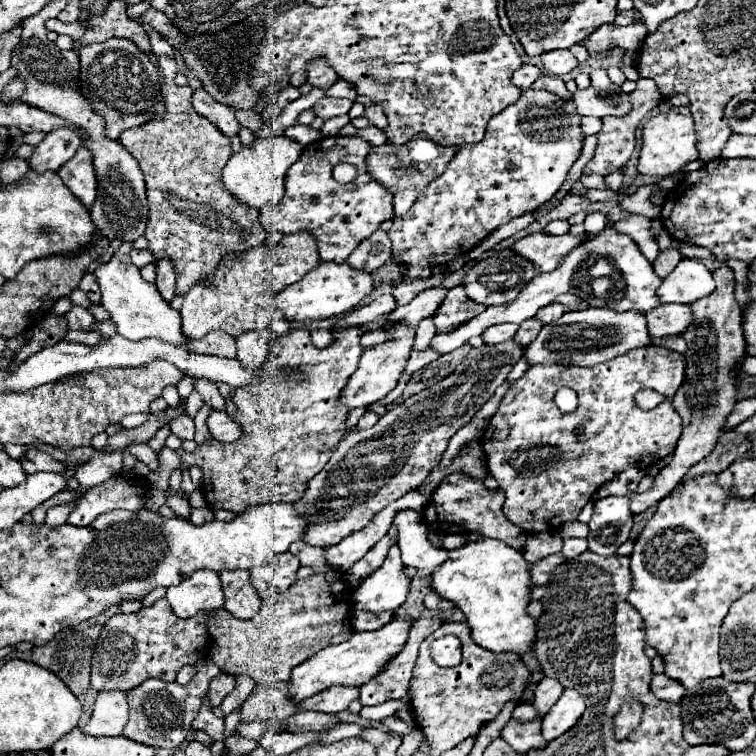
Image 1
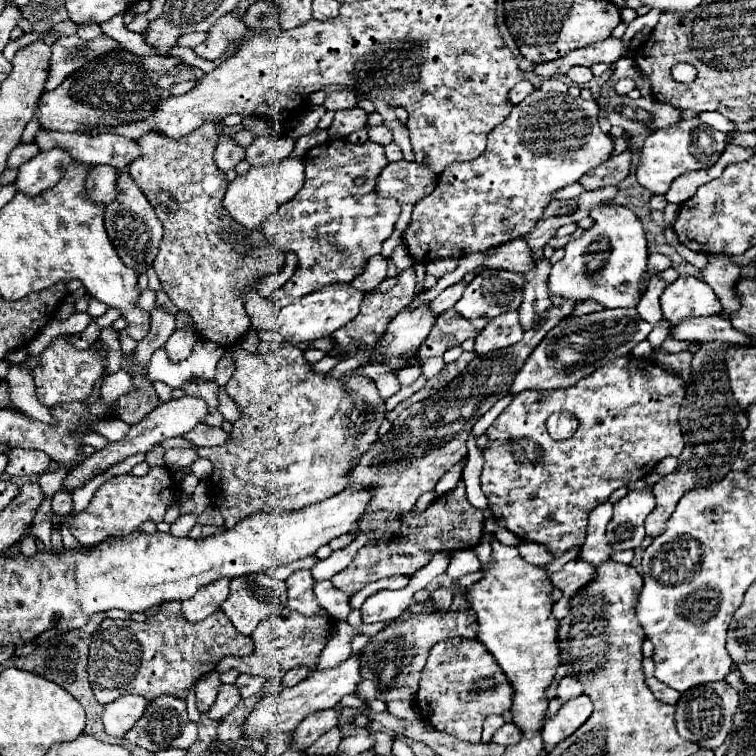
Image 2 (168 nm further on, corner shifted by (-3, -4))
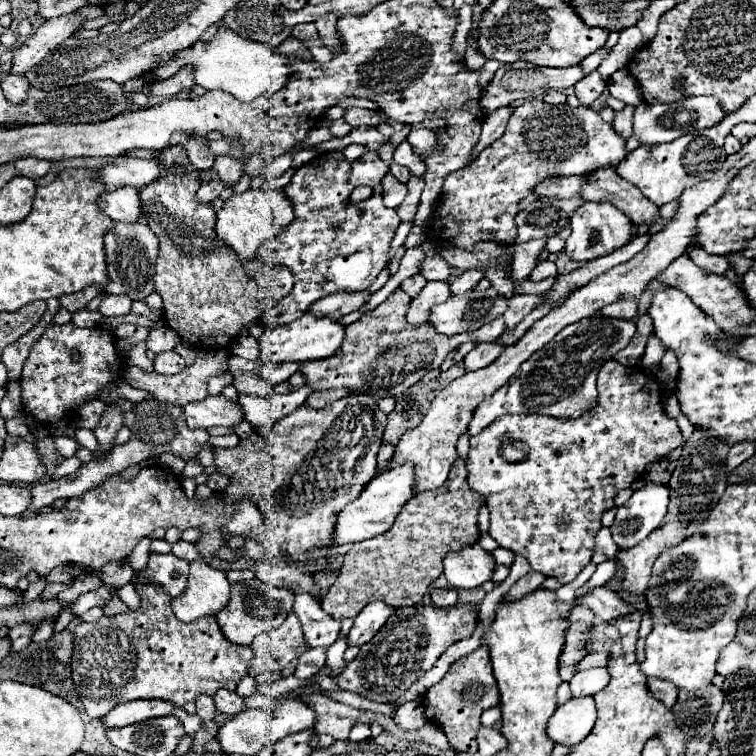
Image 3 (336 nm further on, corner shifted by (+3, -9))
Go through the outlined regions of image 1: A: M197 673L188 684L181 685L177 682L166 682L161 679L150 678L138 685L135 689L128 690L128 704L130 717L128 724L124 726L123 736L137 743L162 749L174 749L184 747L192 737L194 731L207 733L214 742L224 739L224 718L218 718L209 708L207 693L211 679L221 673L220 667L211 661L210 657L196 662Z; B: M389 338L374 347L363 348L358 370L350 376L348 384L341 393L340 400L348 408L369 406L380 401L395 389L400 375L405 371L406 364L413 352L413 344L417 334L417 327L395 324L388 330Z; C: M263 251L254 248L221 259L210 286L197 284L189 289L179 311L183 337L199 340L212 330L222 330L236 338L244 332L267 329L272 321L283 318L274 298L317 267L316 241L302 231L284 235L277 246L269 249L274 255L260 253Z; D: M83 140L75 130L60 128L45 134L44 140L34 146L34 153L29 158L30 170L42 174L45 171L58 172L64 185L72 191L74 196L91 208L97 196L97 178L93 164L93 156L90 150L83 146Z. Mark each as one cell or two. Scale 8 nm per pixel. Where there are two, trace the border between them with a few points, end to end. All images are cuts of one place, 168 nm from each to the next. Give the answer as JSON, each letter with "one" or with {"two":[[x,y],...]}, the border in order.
{"A":{"two":[[206,698],[201,703],[191,723],[194,730]]},"B":"one","C":"one","D":{"two":[[81,144],[70,158],[58,171]]}}

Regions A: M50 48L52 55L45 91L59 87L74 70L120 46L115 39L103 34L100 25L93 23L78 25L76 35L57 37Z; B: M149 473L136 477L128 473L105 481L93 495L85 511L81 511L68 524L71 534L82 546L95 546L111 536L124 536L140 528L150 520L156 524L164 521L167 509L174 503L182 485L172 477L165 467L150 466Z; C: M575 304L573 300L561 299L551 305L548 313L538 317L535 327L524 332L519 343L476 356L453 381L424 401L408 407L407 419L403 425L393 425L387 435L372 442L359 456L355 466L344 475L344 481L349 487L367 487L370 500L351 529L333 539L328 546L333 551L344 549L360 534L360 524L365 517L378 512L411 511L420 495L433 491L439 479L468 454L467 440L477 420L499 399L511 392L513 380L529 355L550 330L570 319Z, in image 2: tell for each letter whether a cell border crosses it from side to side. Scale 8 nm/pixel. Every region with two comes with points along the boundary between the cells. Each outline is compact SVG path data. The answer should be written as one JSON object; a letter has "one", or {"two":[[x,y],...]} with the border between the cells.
{"A":{"two":[[76,33],[84,40],[104,35]]},"B":"one","C":"one"}

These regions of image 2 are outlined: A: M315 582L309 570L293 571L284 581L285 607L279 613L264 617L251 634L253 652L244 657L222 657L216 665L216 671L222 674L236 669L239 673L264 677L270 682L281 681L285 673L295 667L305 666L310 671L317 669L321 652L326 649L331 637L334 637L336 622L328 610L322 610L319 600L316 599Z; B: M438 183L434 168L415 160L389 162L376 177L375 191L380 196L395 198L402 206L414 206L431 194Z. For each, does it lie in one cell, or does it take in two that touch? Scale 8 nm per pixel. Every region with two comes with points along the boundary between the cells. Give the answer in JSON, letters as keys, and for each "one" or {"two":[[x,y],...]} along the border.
{"A":{"two":[[285,607],[307,615],[321,610]]},"B":"one"}

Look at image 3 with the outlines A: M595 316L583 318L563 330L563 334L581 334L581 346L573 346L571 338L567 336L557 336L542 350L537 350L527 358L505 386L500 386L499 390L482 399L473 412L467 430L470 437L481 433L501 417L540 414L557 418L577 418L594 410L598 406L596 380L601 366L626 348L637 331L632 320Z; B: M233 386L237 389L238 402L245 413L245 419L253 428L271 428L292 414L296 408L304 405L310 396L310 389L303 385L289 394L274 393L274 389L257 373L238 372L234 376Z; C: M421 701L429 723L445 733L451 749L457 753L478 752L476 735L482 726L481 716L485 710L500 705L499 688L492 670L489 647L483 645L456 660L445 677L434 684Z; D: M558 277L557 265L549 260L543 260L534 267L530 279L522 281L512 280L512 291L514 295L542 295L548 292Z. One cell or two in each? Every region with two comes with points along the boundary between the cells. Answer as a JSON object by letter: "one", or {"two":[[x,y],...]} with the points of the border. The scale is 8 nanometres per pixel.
{"A":"one","B":{"two":[[238,393],[245,392],[262,396],[274,393]]},"C":"one","D":{"two":[[556,278],[549,277],[538,282],[529,279]]}}

